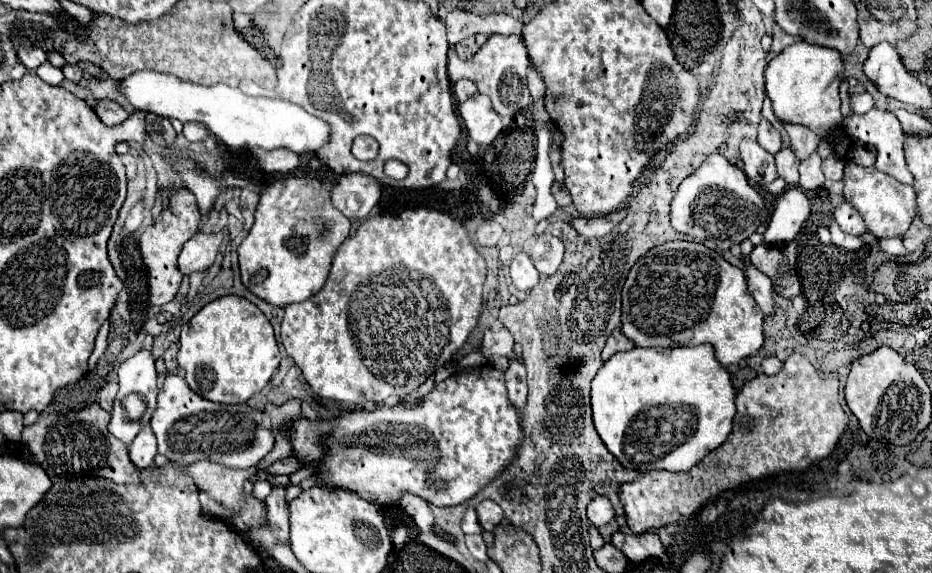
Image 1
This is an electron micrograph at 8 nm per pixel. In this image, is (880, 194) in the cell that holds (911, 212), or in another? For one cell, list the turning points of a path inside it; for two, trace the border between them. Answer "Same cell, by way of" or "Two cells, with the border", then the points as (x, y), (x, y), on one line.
Same cell, by way of (904, 203)

